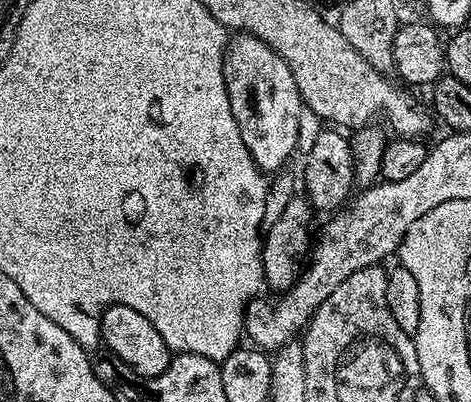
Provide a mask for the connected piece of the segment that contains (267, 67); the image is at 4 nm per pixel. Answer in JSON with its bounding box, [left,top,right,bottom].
[223,33,305,172]

